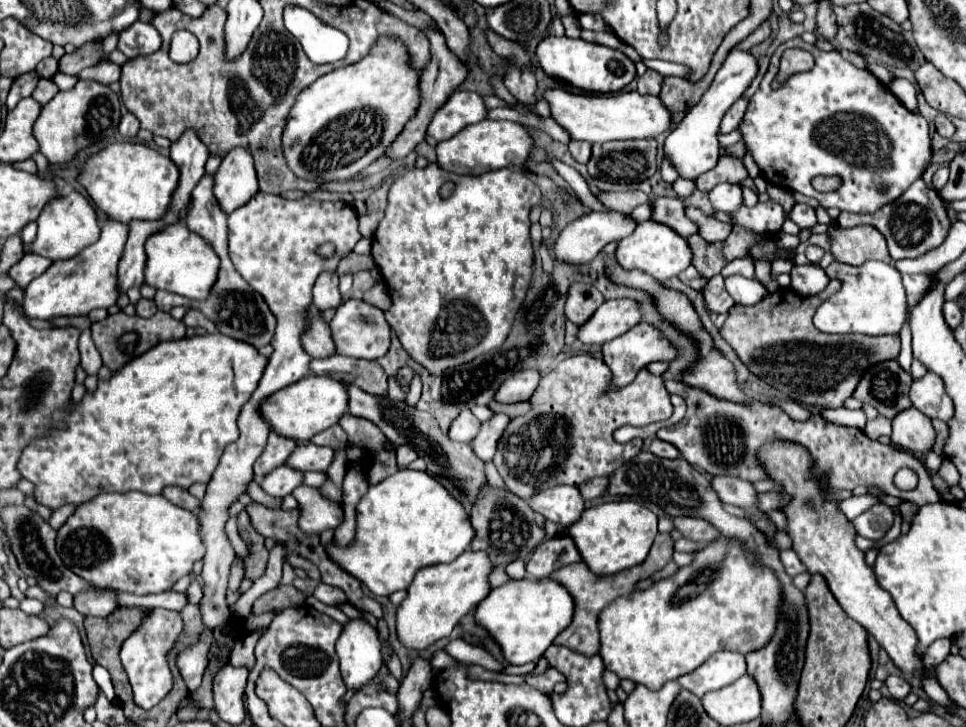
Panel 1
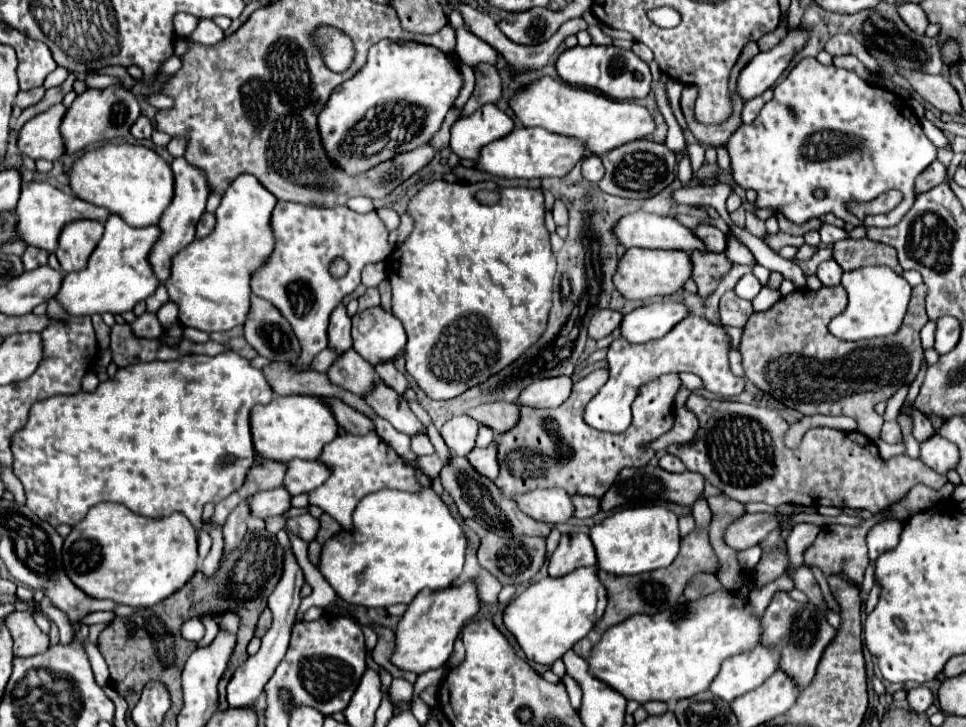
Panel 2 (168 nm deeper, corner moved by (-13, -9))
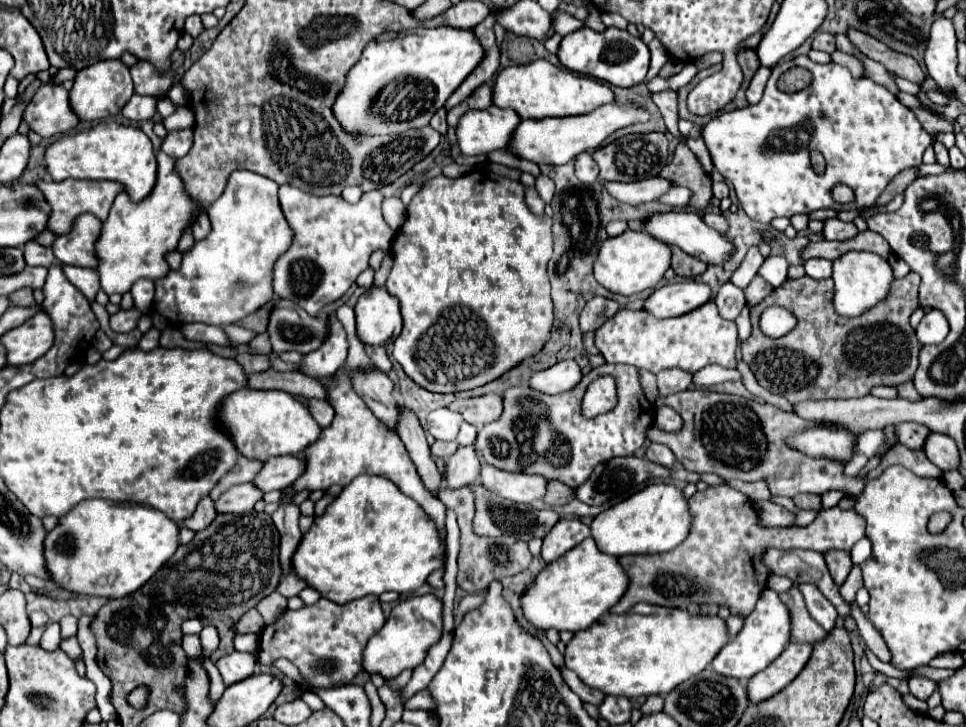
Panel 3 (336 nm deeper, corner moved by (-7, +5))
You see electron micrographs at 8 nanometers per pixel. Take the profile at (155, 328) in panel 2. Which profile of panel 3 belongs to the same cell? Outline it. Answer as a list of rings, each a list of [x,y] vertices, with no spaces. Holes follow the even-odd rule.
[[[130,308],[130,310],[118,310],[114,316],[110,316],[110,328],[114,332],[130,332],[138,326],[142,312],[138,308]]]

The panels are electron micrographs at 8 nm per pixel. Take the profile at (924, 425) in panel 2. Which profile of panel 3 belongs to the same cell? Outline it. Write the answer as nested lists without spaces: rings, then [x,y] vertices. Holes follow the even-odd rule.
[[[902,422],[896,426],[896,434],[898,434],[900,444],[920,450],[924,446],[924,440],[930,434],[930,430],[918,422]]]

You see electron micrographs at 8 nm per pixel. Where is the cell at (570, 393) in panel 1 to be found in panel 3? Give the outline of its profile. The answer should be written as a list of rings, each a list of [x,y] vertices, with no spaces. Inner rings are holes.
[[[602,364],[598,368],[592,368],[572,390],[554,396],[530,390],[528,386],[510,388],[504,392],[502,416],[496,422],[484,424],[480,428],[476,438],[476,450],[484,462],[498,470],[540,474],[548,480],[560,480],[566,486],[578,488],[590,478],[592,470],[600,462],[616,456],[632,456],[646,442],[646,434],[652,428],[656,408],[650,402],[648,422],[644,418],[640,396],[644,396],[640,374],[636,366],[626,364]],[[604,374],[610,374],[616,380],[618,404],[608,414],[584,418],[580,414],[584,390],[596,376]]]

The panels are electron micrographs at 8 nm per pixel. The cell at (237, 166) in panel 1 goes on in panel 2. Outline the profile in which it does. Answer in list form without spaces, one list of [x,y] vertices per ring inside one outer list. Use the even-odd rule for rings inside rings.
[[[238,176],[216,210],[216,228],[208,237],[194,240],[188,248],[184,248],[172,262],[172,276],[164,282],[170,302],[178,306],[178,322],[184,328],[198,328],[202,332],[226,332],[234,326],[242,326],[246,322],[246,312],[250,310],[250,278],[256,268],[262,268],[274,250],[274,234],[270,228],[270,216],[276,206],[276,198],[262,188],[262,184],[250,176]]]

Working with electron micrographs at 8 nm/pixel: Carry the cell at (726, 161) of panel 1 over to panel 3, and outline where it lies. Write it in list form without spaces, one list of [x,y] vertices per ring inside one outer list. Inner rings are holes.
[[[658,176],[658,178],[648,178],[632,184],[620,184],[620,182],[604,182],[604,186],[610,190],[610,194],[628,204],[640,204],[640,202],[650,202],[658,200],[662,194],[666,194],[670,188],[674,188],[674,182]]]

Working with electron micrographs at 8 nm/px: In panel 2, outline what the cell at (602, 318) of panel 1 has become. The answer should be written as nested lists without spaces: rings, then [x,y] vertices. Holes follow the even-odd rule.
[[[668,300],[668,302],[648,304],[624,316],[620,324],[622,336],[634,344],[662,338],[688,314],[690,310],[682,302]]]

